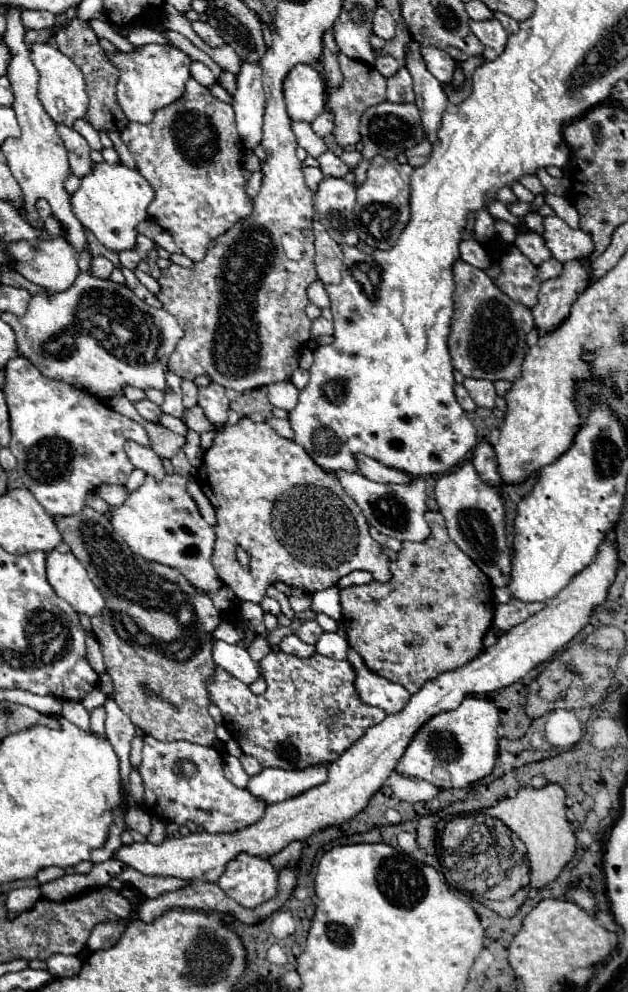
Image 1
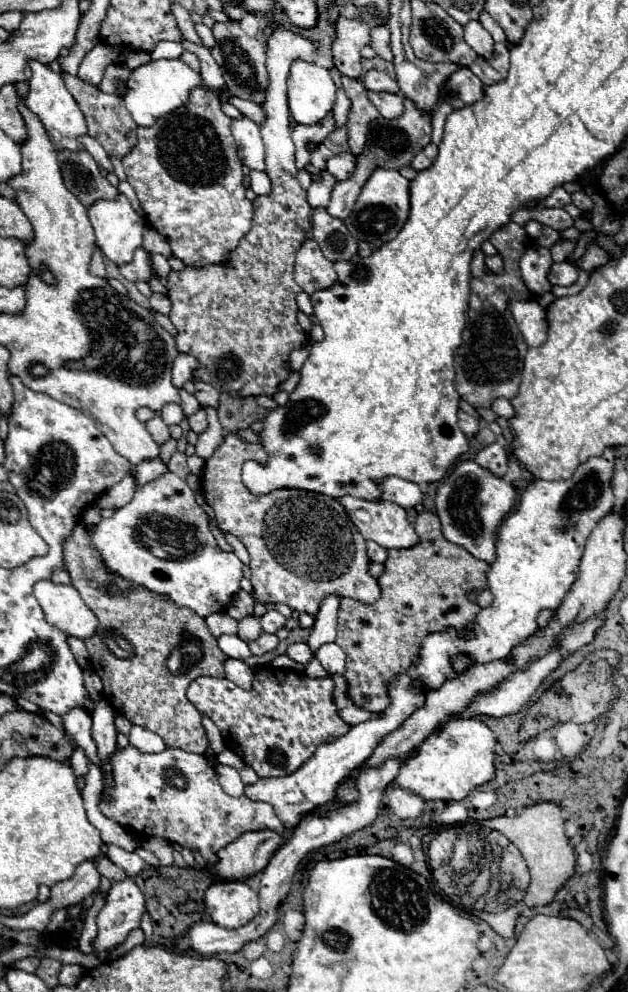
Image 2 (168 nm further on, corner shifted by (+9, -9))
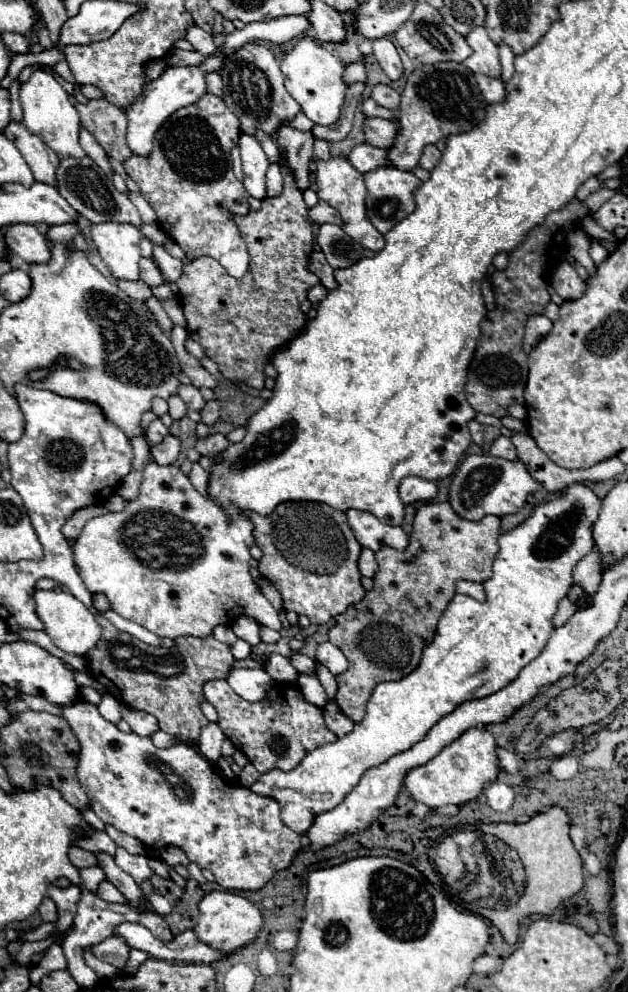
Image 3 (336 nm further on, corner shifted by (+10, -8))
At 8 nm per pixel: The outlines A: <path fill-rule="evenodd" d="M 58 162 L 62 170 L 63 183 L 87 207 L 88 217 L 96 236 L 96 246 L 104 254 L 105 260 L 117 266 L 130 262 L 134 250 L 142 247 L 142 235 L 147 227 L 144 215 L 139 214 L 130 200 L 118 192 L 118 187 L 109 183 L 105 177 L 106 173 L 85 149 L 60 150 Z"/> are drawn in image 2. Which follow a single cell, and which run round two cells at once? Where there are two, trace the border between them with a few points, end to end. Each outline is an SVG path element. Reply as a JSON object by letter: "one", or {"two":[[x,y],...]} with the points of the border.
{"A":{"two":[[119,193],[112,199],[95,199],[87,207]]}}

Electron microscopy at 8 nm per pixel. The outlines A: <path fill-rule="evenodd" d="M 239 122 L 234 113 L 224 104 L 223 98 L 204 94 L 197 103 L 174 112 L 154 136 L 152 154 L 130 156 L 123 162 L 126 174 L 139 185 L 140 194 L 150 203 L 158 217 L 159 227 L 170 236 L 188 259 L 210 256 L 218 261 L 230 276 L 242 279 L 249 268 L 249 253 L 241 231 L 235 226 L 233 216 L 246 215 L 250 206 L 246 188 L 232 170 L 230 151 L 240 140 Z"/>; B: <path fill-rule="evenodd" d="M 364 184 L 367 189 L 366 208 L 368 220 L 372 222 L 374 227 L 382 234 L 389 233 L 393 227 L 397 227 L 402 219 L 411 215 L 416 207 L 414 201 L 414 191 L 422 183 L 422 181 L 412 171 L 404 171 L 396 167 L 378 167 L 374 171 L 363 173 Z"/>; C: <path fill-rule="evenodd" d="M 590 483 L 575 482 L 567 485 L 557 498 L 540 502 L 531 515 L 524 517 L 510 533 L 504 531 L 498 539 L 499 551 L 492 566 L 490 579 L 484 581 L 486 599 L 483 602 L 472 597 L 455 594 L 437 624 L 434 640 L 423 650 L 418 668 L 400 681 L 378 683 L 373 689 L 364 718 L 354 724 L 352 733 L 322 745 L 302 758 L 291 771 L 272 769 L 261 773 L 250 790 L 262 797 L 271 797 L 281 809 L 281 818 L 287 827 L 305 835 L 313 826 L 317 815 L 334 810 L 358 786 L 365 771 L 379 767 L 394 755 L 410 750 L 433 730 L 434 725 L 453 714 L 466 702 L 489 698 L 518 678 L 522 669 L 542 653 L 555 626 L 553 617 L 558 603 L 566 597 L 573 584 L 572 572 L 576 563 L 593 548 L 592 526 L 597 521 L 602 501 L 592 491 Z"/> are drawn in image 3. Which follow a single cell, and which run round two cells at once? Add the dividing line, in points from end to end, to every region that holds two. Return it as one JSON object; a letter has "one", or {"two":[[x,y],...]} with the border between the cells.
{"A":"one","B":"one","C":"one"}

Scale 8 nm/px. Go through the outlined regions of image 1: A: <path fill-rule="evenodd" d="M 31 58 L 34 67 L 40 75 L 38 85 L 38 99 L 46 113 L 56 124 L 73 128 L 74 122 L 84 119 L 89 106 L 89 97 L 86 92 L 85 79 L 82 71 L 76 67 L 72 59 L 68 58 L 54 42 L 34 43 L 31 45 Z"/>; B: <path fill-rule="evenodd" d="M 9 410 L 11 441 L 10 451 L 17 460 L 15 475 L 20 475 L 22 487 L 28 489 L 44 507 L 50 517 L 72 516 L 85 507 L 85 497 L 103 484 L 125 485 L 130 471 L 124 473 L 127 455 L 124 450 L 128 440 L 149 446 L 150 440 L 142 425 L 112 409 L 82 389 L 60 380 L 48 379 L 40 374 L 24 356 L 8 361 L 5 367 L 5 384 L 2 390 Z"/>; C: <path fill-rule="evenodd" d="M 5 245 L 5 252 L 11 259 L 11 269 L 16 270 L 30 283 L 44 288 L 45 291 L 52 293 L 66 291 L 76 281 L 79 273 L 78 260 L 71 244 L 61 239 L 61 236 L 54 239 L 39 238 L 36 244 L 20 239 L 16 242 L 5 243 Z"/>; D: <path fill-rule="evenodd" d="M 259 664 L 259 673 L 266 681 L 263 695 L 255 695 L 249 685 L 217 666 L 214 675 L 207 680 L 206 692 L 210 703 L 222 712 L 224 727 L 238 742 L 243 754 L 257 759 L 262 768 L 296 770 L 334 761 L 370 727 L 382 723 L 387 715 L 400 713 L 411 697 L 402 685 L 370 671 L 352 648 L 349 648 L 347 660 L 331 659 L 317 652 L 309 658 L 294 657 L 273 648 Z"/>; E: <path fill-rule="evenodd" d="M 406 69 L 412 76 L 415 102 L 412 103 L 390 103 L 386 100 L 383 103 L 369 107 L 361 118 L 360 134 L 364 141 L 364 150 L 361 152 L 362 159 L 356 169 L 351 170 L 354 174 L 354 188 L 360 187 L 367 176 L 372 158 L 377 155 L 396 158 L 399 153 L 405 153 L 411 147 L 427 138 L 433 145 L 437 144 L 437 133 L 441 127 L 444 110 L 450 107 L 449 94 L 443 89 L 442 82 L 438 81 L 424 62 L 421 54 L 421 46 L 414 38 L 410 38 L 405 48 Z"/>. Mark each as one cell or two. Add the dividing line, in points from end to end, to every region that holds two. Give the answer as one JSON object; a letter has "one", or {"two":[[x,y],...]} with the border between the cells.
{"A":"one","B":"one","C":"one","D":{"two":[[347,660],[355,674],[354,686],[359,698],[364,703],[378,706],[387,714]]},"E":{"two":[[415,102],[421,120],[425,137]]}}

